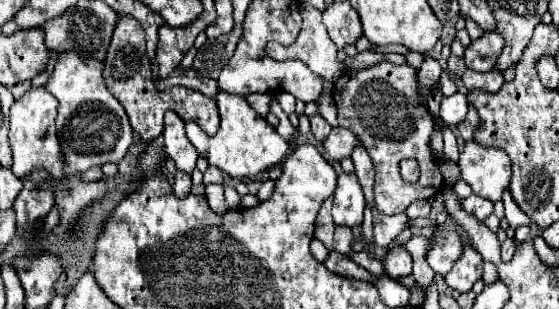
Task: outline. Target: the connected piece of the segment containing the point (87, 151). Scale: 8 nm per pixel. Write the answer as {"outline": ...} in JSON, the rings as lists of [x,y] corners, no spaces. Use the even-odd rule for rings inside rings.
{"outline":[[[75,52],[59,54],[55,68],[45,84],[59,102],[57,132],[65,154],[65,172],[85,172],[105,162],[119,162],[133,144],[133,130],[119,100],[105,88],[101,76],[103,62],[95,58],[81,58]]]}

